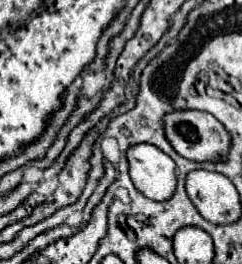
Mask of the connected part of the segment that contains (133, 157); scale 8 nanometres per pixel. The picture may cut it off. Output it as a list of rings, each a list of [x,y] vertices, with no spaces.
[[[137,144],[127,150],[129,172],[135,188],[151,200],[169,200],[177,188],[177,164],[151,144]]]

